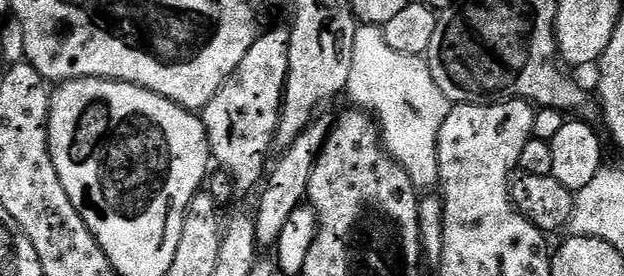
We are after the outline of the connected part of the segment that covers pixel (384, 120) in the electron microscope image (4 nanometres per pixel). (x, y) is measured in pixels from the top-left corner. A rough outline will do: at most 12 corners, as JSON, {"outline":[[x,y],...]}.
{"outline":[[359,23],[348,93],[415,188],[438,184],[452,101]]}

